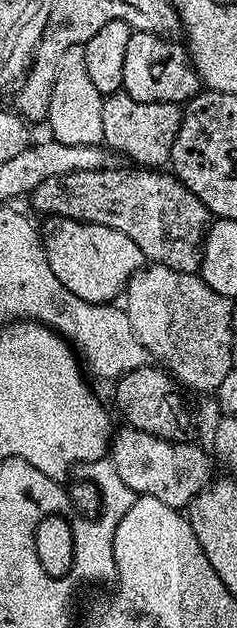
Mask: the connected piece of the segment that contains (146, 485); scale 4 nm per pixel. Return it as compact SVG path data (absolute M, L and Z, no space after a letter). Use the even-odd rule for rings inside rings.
M124 426L122 430L114 432L115 444L111 447L110 458L117 477L121 477L123 484L136 496L157 497L157 501L165 505L183 509L212 482L212 456L207 456L195 441L170 443L167 439L158 439L149 433L138 431L136 427Z

